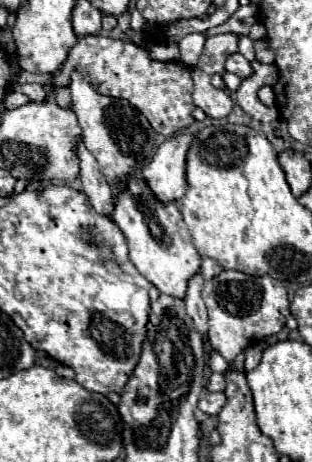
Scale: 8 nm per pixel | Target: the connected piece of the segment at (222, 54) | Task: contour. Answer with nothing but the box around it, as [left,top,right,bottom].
[199,33,237,75]

